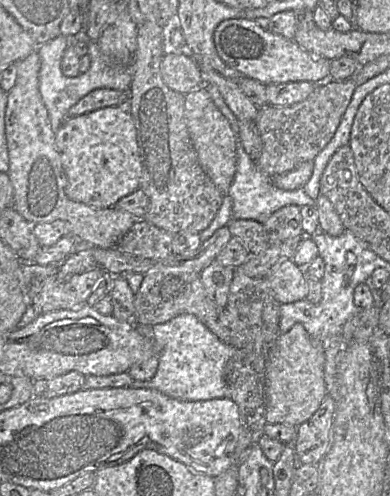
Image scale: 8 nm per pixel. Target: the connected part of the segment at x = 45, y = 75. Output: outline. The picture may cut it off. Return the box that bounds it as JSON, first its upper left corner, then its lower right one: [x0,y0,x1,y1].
[37,35,132,133]

